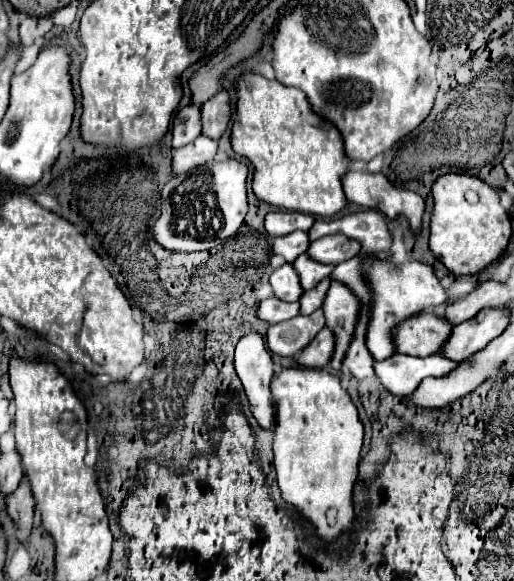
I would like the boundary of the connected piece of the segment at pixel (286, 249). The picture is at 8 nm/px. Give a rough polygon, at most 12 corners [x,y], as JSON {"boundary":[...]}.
{"boundary":[[307,232],[273,238],[273,254],[293,262],[309,248]]}

